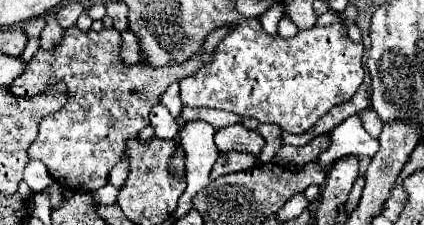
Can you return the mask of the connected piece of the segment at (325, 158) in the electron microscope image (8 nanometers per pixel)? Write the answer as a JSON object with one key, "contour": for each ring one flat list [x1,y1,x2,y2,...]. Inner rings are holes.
{"contour":[[354,115,354,117,348,117,346,121,342,121,336,129,332,129,330,133,330,147,320,153,318,161,320,165,328,165,328,163,334,163,338,161,340,157,344,155,356,155,356,157,374,157,378,153,378,139,372,139,360,119]]}

